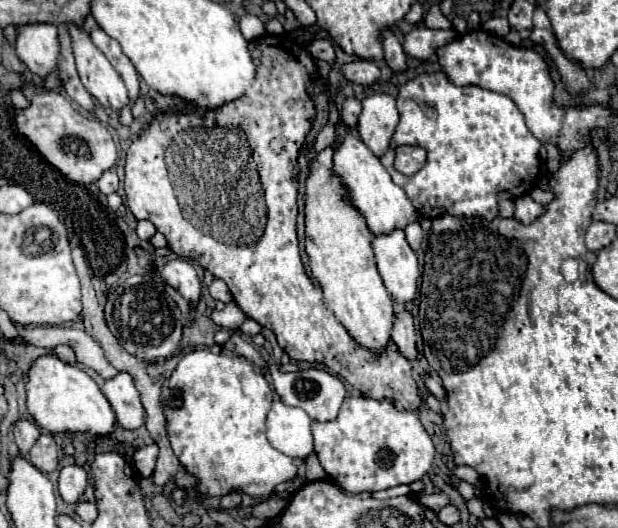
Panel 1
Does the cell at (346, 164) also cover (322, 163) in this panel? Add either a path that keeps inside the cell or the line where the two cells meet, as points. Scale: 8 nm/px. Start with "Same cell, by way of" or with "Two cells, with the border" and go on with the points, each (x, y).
Two cells, with the border (333, 146), (333, 170), (335, 174), (338, 174), (343, 179), (353, 204), (363, 214), (369, 230), (374, 235)

